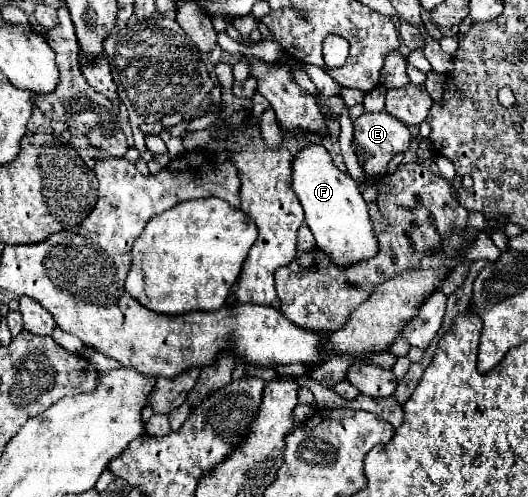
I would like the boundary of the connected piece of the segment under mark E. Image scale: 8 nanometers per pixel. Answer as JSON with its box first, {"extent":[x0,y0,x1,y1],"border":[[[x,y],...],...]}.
{"extent":[355,113,411,177],"border":[[[363,113],[355,119],[355,145],[367,177],[385,175],[389,161],[411,145],[411,131],[399,119],[381,113]]]}

